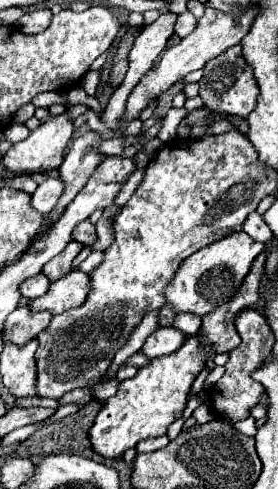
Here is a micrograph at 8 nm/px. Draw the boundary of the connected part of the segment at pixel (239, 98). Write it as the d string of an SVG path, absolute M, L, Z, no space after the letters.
M234 45L228 51L214 57L204 67L204 77L200 79L198 85L200 85L200 97L206 107L210 107L212 111L222 111L222 113L240 115L240 117L248 117L248 113L254 109L256 97L260 93L254 71L242 57L242 45Z

